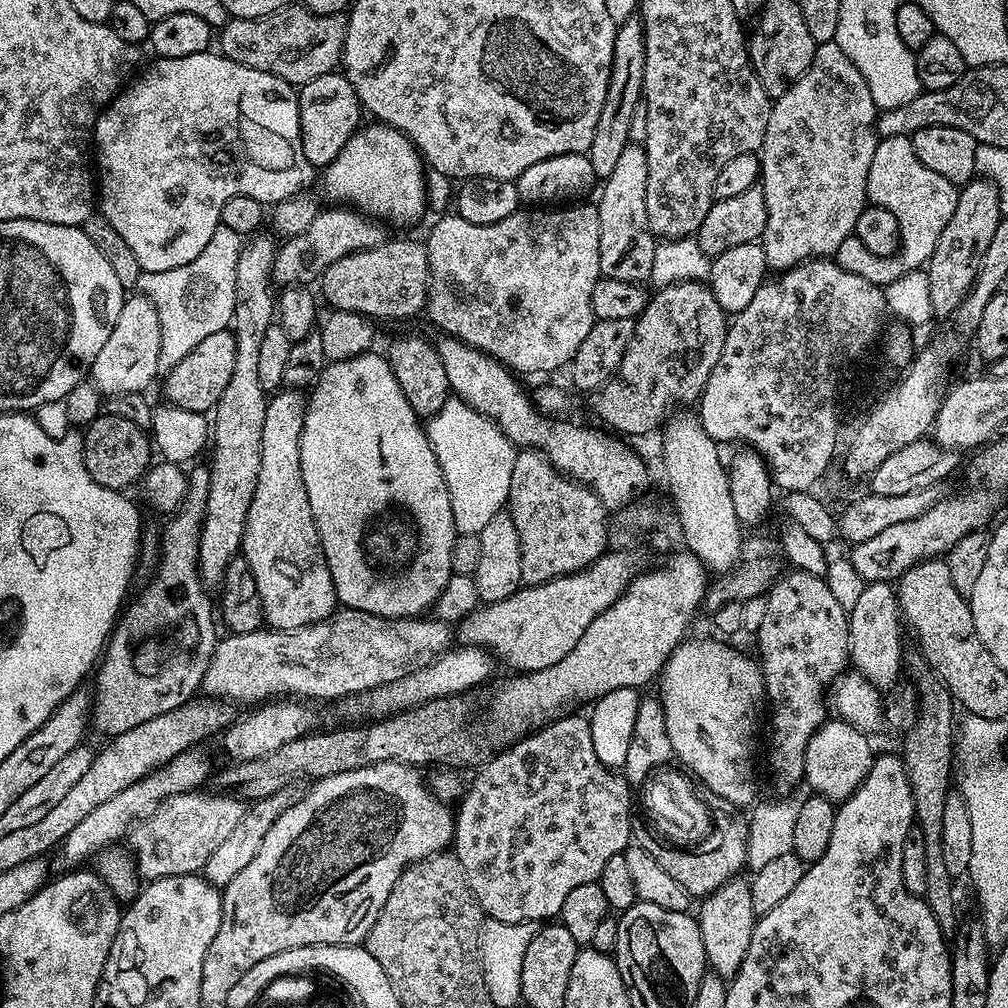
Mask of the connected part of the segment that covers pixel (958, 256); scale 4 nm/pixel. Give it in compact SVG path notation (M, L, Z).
M973 178L960 188L958 206L954 206L954 215L946 222L946 230L942 230L942 238L938 238L938 246L934 246L934 254L926 265L933 317L955 317L958 306L962 306L974 286L978 266L982 266L982 254L986 254L994 230L998 230L1001 215L999 192L989 179Z

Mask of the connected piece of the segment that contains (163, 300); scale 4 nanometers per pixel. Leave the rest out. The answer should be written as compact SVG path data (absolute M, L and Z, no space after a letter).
M220 225L206 242L202 253L186 266L138 274L134 290L151 301L158 310L158 322L162 325L161 349L158 350L162 372L167 372L186 358L207 335L216 334L231 325L238 254L242 244L242 237L234 230Z

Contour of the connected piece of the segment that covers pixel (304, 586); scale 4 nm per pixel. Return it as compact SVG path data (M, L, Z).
M285 387L269 400L272 401L262 408L266 414L266 423L262 425L262 466L258 466L258 486L254 486L250 514L246 514L242 554L254 574L256 597L260 599L264 611L264 624L269 629L298 630L298 626L310 626L319 620L327 620L337 611L338 601L334 580L330 578L330 566L326 562L314 514L310 510L310 498L306 498L306 482L302 482L300 439L308 413L308 396L303 391Z

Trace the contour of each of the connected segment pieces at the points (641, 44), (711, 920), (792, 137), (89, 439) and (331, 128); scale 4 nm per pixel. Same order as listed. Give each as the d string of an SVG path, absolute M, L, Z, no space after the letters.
M631 18L616 29L614 38L614 58L610 69L610 86L606 90L606 102L602 102L602 114L594 130L594 142L590 142L586 153L593 166L597 181L603 182L620 168L620 159L630 147L630 126L634 110L641 107L644 91L644 67L646 66L646 42L644 25L639 19Z
M747 879L728 880L718 890L699 901L700 914L698 921L705 946L707 967L719 976L731 978L738 974L742 966L742 958L746 958L746 950L750 950L750 934L754 934L754 926L758 917L754 914L754 906L750 903L750 883Z
M834 42L816 45L806 74L775 97L770 122L766 122L766 138L758 153L758 187L766 198L766 226L758 242L764 247L769 269L782 273L808 260L835 257L838 246L855 233L858 214L869 203L868 175L878 143L876 115L878 109L874 98L870 98L866 78L858 74L858 66Z
M101 414L87 425L84 437L84 465L90 470L97 488L128 490L148 471L154 460L154 448L150 436L132 420L124 416Z
M337 70L330 74L322 74L322 78L314 78L314 82L306 82L299 85L298 95L298 118L300 119L300 133L302 134L302 154L306 154L306 162L310 162L313 169L323 170L342 154L342 146L350 142L356 129L361 127L362 105L354 86L344 77L343 71Z

